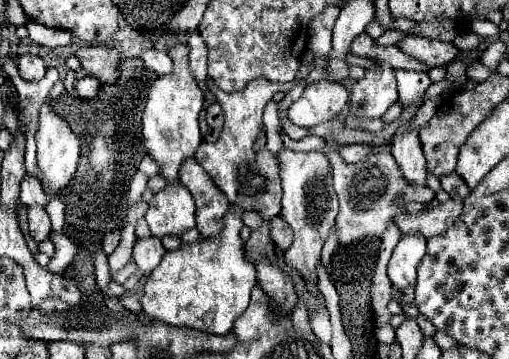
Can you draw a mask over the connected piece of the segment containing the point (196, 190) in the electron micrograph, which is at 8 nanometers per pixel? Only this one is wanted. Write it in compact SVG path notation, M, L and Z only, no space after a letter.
M186 158L180 166L180 184L184 184L196 200L196 228L204 238L212 238L222 230L222 216L230 202L222 190L204 174L194 158Z

